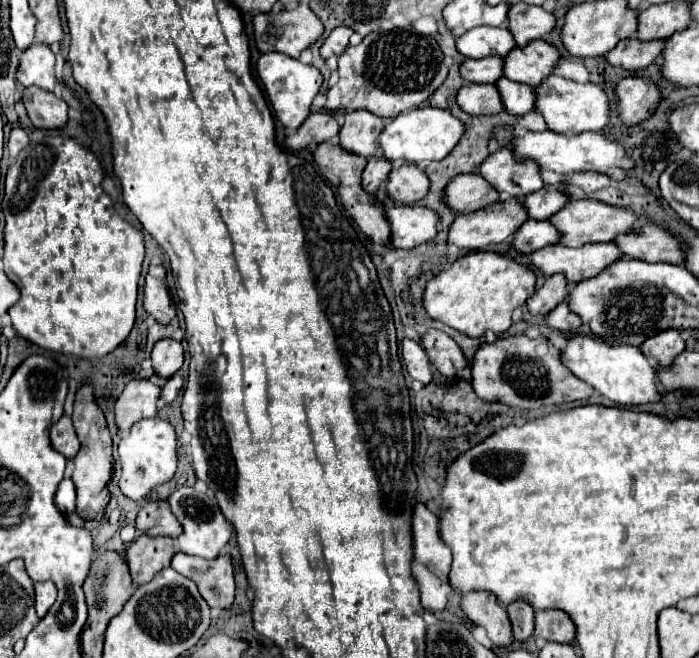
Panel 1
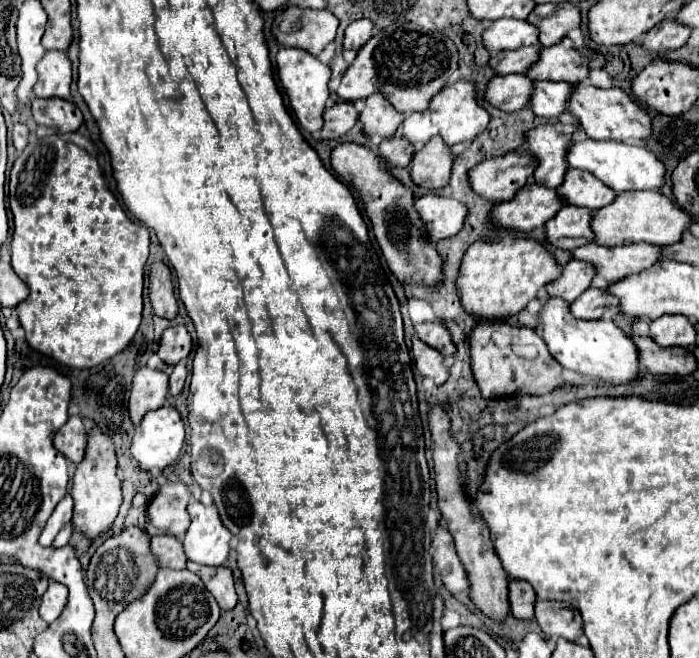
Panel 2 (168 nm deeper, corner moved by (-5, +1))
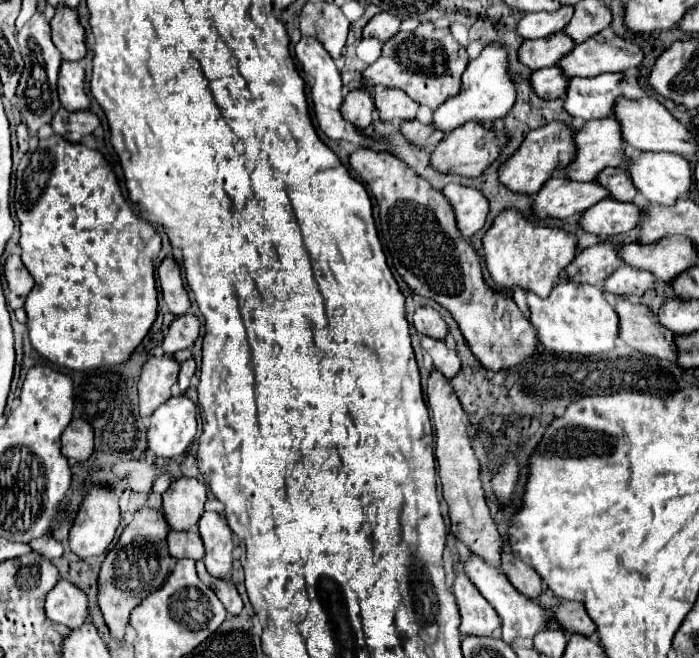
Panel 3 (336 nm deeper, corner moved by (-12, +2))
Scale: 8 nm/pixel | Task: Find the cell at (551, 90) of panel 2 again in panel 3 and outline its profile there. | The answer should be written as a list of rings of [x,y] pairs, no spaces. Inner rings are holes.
[[[600,74],[594,78],[570,78],[566,94],[564,94],[564,110],[582,120],[594,120],[594,118],[606,118],[612,114],[612,104],[614,98],[620,96],[620,82],[622,74]]]

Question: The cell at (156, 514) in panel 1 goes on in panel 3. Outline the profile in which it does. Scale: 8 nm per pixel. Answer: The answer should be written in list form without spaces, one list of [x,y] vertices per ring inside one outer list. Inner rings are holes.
[[[178,478],[162,494],[162,514],[172,530],[188,530],[196,526],[204,502],[206,486],[196,478]]]

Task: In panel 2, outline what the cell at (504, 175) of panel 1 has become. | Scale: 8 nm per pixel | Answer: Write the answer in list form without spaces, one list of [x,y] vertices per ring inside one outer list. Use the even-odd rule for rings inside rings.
[[[577,123],[563,125],[541,125],[527,133],[525,149],[535,155],[539,161],[535,169],[535,181],[547,187],[559,187],[565,179],[565,173],[569,169],[567,165],[567,149],[571,145],[573,133],[579,131]]]

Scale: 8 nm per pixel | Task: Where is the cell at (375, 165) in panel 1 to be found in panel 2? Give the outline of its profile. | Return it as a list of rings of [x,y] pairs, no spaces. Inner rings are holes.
[[[393,137],[393,139],[383,139],[379,145],[379,153],[397,167],[407,167],[415,155],[415,147],[403,139],[403,137]]]

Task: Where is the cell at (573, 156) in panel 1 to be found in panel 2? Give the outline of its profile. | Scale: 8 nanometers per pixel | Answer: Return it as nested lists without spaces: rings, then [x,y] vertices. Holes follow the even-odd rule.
[[[579,139],[573,141],[567,153],[569,167],[585,169],[609,185],[615,193],[635,191],[635,189],[651,189],[657,191],[665,185],[665,165],[663,161],[643,145],[637,143],[617,143],[617,141],[595,141],[595,139]]]

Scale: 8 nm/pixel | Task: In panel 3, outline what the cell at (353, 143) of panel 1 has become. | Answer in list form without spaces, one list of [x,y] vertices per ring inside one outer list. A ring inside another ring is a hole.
[[[388,88],[374,94],[376,110],[380,114],[382,122],[400,122],[400,120],[414,120],[418,104],[408,98],[402,90]]]

